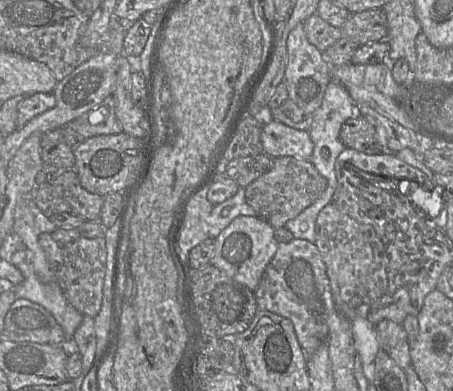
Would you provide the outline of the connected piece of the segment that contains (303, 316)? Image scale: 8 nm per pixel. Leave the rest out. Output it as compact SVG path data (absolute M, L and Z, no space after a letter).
M293 239L289 243L278 243L277 251L267 265L255 291L258 310L269 311L289 319L294 326L298 342L306 355L306 362L323 343L328 343L329 318L337 312L326 265L314 243L304 239Z

